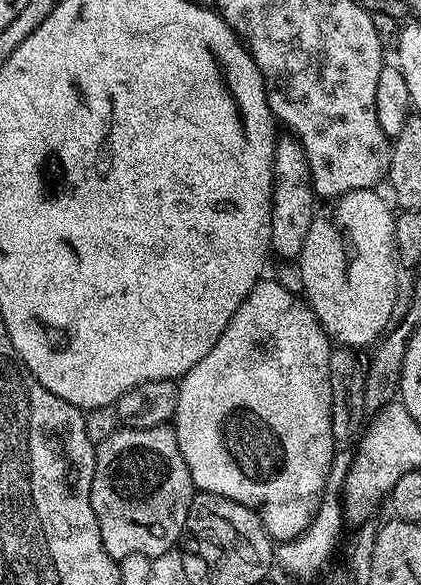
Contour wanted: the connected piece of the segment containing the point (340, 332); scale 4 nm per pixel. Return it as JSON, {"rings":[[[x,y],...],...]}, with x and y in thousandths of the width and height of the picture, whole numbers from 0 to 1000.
{"rings":[[[865,325],[857,328],[824,328],[817,335],[803,337],[793,344],[789,356],[777,356],[751,368],[748,376],[734,386],[734,400],[724,400],[724,421],[705,441],[710,460],[715,462],[715,482],[720,484],[717,504],[732,520],[739,521],[743,537],[758,545],[758,556],[777,566],[779,576],[798,590],[822,591],[846,598],[860,597],[860,588],[888,590],[922,566],[931,552],[929,538],[938,533],[938,511],[948,506],[948,470],[952,460],[938,441],[938,371],[936,361],[919,357],[919,349],[898,335],[898,326]]]}

